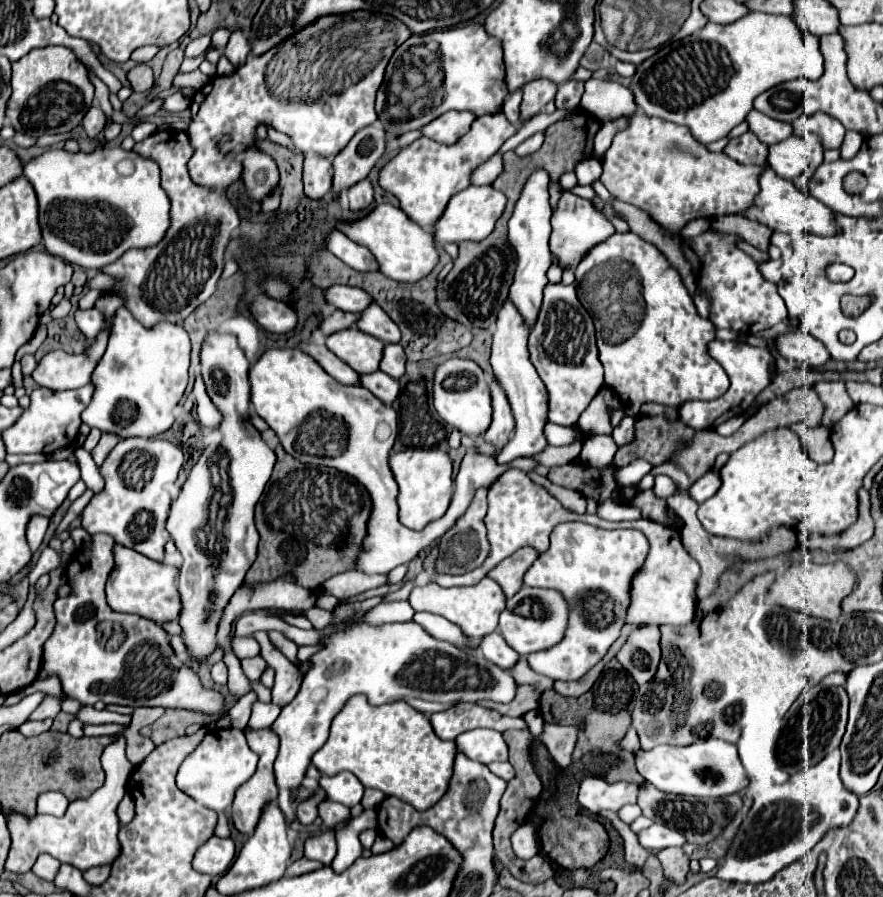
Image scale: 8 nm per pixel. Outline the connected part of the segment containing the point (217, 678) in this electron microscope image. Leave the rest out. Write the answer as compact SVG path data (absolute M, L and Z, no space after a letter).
M223 661L215 663L215 665L211 667L211 677L213 677L213 681L219 683L219 685L225 685L225 683L227 683L228 670Z

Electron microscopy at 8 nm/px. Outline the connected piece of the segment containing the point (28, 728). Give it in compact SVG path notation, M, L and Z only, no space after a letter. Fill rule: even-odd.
M43 719L43 721L25 721L21 727L19 727L19 731L25 735L25 737L33 737L33 735L39 735L39 733L43 733L43 731L49 731L49 727L51 727L51 723L53 723L53 719Z

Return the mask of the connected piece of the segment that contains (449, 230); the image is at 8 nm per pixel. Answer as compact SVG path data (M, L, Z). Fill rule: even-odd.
M491 185L487 187L467 187L465 191L453 195L453 199L449 199L449 205L445 207L445 215L441 215L441 221L437 221L433 225L433 237L437 239L437 243L461 243L461 241L481 241L485 239L493 227L495 221L501 217L503 209L505 209L505 195L497 189L493 189Z

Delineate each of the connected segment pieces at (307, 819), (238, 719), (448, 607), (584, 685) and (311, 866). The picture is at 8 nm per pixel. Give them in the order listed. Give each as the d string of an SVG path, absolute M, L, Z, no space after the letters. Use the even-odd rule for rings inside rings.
M317 789L317 795L315 795L313 799L297 805L297 809L295 809L297 821L299 821L301 825L311 825L311 823L315 821L315 817L317 817L317 805L319 805L323 799L327 799L327 797L325 797L325 791Z
M253 691L245 693L227 713L227 717L231 719L231 725L237 727L237 729L245 729L247 721L249 721L249 715L251 715L251 705L253 701L257 701L257 695Z
M485 577L481 583L469 585L469 587L449 587L443 589L437 583L427 583L423 587L415 587L411 591L411 607L415 611L427 611L427 613L437 613L445 617L447 621L455 623L471 641L479 641L481 637L493 633L497 629L497 619L499 613L505 609L505 595L493 579Z
M599 661L585 677L581 677L581 679L575 681L575 683L563 683L563 681L557 681L557 683L553 685L553 689L555 689L557 693L565 695L565 697L579 697L579 695L587 693L587 691L593 687L593 683L597 681L597 677L599 677L601 671L603 671L603 665L605 665L605 663Z
M299 859L299 861L293 861L291 865L289 865L289 869L287 869L287 873L291 875L291 877L295 877L295 875L305 875L305 873L311 873L311 871L317 871L319 867L323 867L323 863L317 863L317 861L309 861L309 859Z

